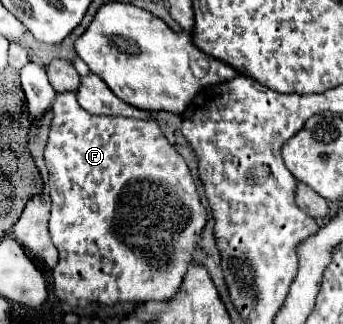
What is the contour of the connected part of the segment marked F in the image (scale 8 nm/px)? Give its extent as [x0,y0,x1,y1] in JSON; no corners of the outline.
[44,92,206,306]

